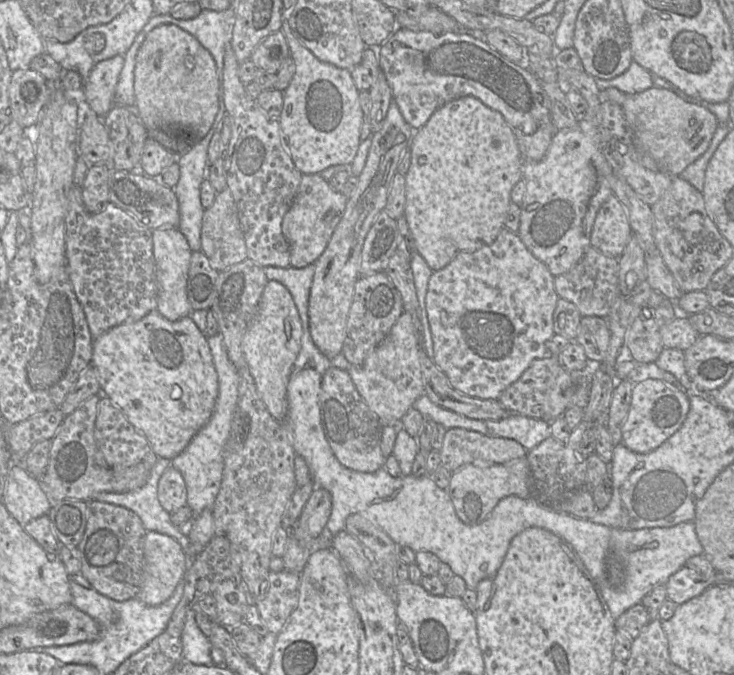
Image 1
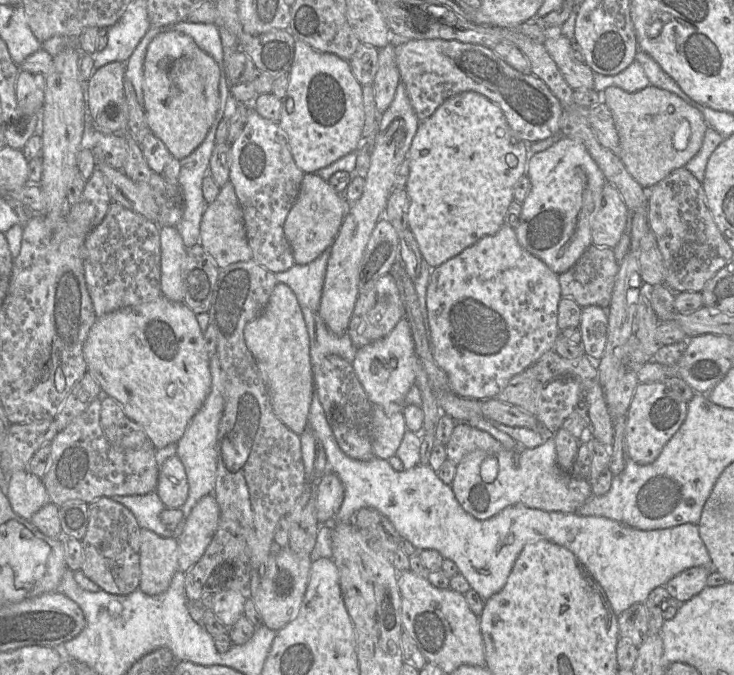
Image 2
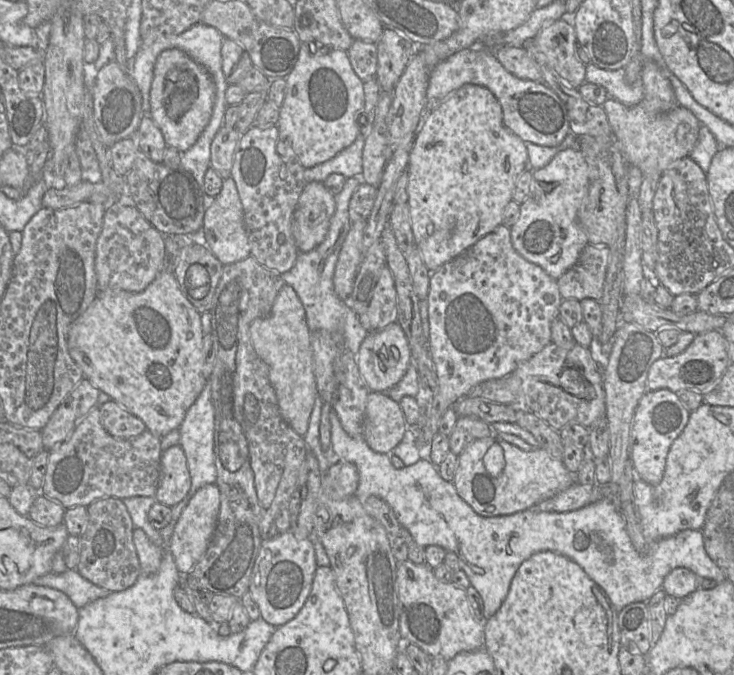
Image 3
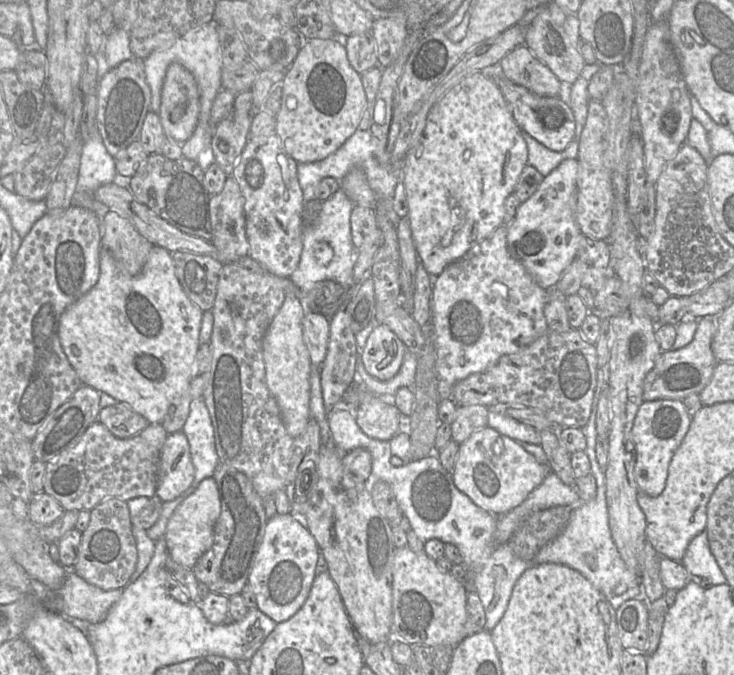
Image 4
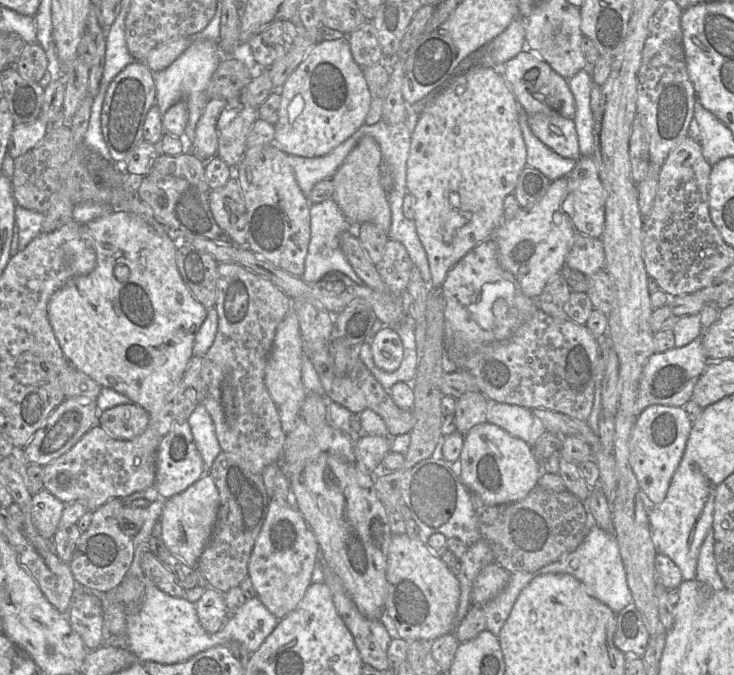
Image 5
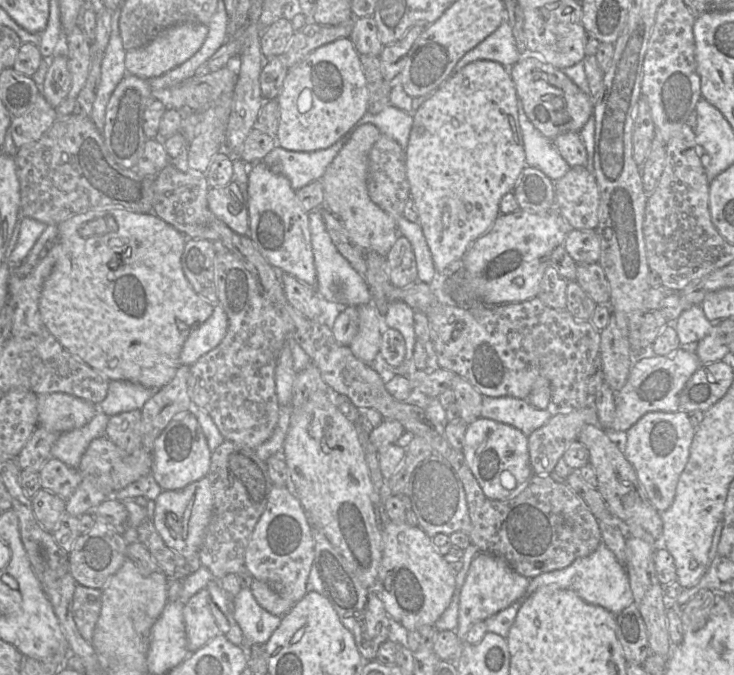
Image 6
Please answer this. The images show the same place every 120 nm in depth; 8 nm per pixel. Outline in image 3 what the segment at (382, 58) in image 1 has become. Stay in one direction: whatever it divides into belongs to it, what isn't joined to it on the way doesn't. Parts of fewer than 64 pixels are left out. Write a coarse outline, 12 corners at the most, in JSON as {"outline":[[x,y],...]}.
{"outline":[[462,49],[433,68],[426,109],[464,84],[488,88],[524,142],[558,146],[566,106],[514,76],[493,49]]}

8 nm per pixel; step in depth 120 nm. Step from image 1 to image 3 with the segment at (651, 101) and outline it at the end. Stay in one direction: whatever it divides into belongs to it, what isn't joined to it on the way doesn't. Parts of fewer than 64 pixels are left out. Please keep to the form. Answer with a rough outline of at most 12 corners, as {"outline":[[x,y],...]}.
{"outline":[[608,97],[615,142],[643,176],[690,156],[701,123]]}

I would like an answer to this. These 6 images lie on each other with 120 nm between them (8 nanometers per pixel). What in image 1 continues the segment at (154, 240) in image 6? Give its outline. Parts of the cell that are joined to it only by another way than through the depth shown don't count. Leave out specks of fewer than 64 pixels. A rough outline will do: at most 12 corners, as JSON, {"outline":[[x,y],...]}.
{"outline":[[157,309],[93,341],[107,397],[172,460],[218,376],[191,315]]}

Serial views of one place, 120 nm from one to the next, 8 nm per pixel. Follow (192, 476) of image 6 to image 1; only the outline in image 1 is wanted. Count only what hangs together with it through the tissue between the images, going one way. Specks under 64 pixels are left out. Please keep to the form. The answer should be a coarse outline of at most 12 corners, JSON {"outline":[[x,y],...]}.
{"outline":[[171,465],[158,500],[170,514],[187,505],[185,480]]}

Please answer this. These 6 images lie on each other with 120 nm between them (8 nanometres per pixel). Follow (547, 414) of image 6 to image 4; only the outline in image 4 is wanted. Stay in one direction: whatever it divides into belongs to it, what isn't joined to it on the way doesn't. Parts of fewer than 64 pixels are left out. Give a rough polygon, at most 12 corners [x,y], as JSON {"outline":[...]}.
{"outline":[[488,408],[488,424],[515,441],[541,445],[534,427]]}

